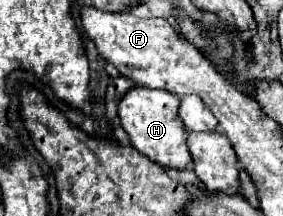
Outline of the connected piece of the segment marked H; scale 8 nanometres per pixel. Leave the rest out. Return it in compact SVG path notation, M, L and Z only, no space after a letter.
M134 86L118 104L118 116L122 128L126 130L132 146L148 156L152 162L164 168L184 168L192 156L186 148L186 128L178 116L180 98L168 90L152 90L144 86Z

